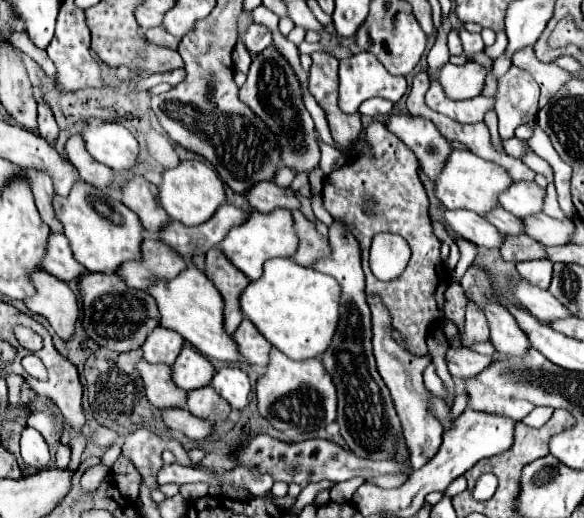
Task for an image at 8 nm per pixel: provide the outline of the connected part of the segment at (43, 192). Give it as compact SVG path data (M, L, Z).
M29 169L27 173L29 173L31 183L33 183L35 205L37 205L39 213L41 213L41 219L51 227L53 233L63 233L63 225L57 221L57 217L53 213L53 207L51 207L55 191L53 191L53 183L49 181L49 175L41 173L41 171L35 171L35 169Z

